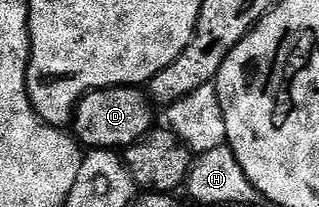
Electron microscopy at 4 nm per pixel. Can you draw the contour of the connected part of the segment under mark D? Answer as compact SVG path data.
M113 86L92 90L81 98L73 114L72 130L83 147L97 150L123 150L149 133L154 122L154 106L139 87Z

